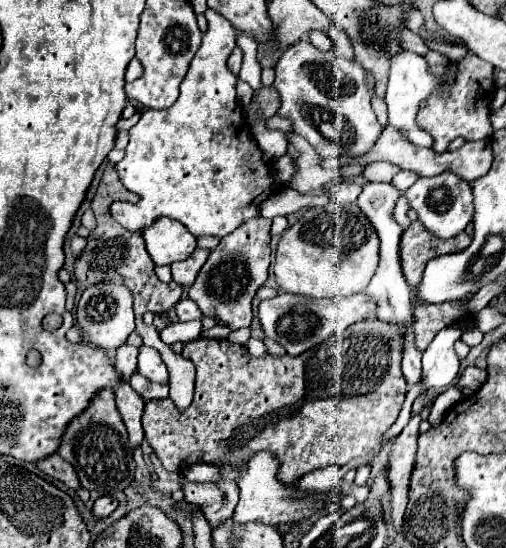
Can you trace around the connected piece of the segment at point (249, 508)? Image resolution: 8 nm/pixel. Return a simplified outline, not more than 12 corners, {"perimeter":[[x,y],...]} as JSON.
{"perimeter":[[257,452],[241,472],[233,522],[303,520],[323,502],[287,490]]}

